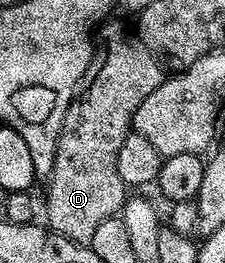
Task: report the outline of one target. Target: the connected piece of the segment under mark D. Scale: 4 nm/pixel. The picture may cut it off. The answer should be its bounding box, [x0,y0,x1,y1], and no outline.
[46,19,165,246]

